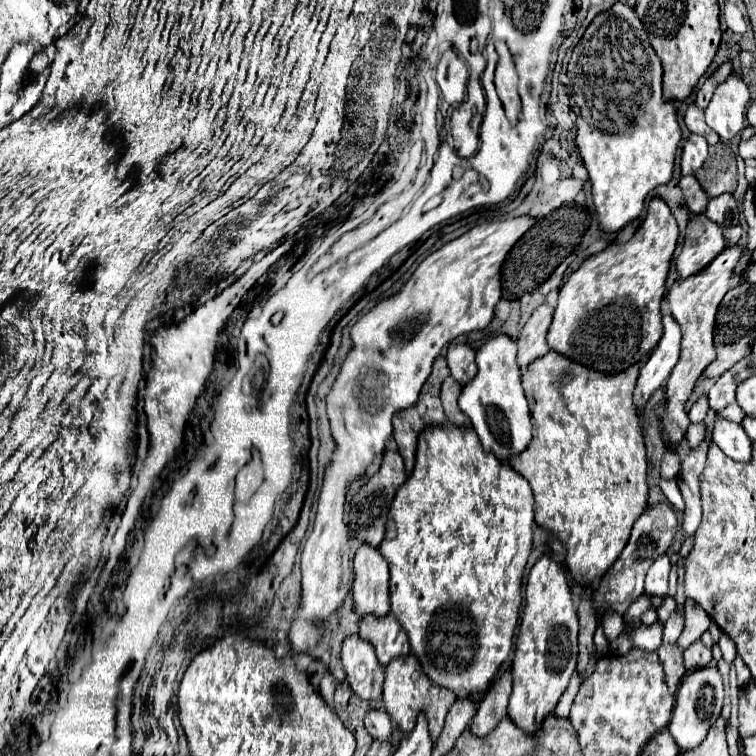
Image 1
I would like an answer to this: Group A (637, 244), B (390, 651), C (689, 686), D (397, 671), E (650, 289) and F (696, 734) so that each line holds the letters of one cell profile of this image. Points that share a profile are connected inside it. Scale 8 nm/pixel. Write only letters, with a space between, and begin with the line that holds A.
A E
B
C F
D

